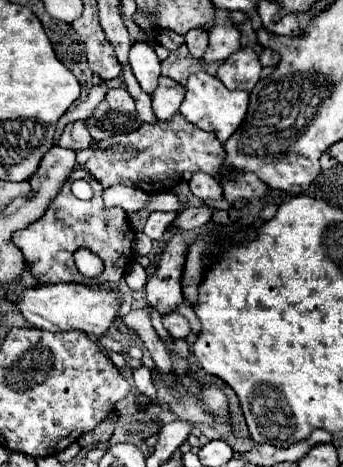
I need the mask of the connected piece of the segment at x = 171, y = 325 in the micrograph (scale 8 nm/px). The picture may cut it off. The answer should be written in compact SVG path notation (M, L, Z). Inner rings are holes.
M168 312L162 318L162 326L170 332L172 338L186 338L190 332L190 324L184 316L180 316L178 312Z

